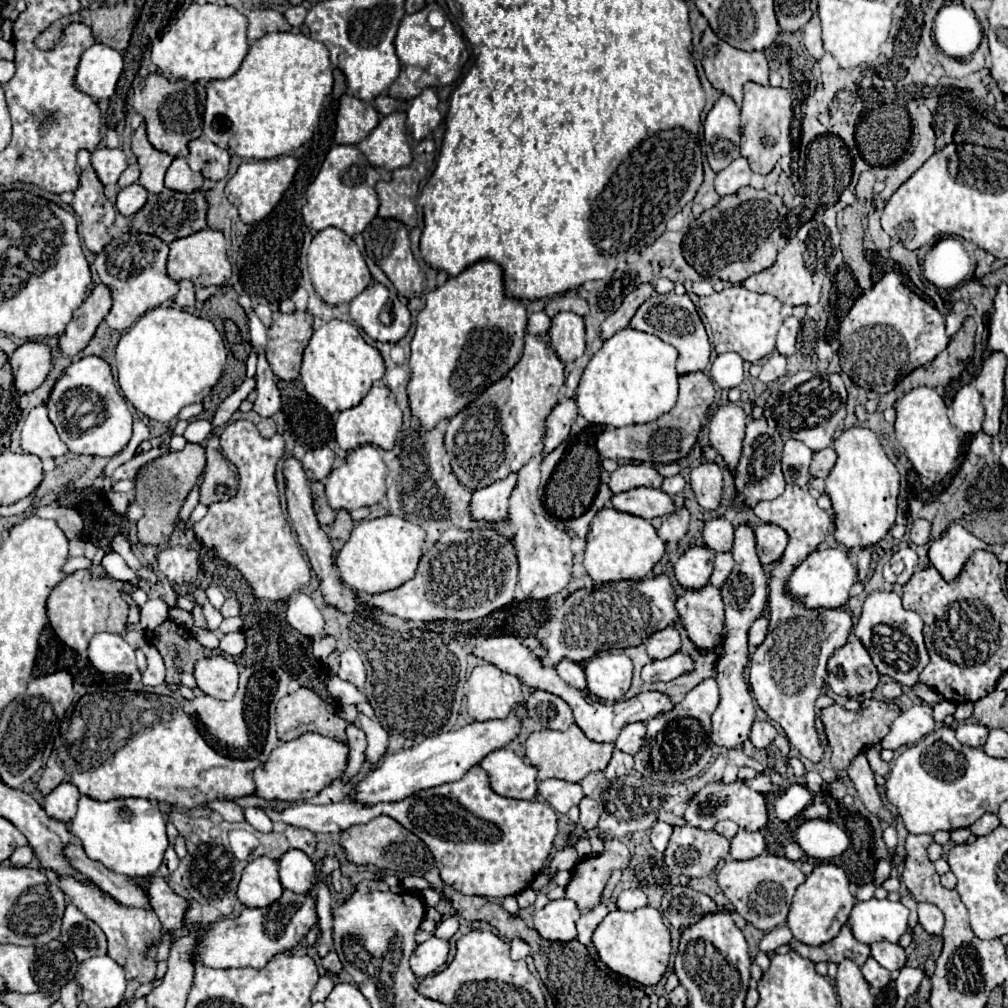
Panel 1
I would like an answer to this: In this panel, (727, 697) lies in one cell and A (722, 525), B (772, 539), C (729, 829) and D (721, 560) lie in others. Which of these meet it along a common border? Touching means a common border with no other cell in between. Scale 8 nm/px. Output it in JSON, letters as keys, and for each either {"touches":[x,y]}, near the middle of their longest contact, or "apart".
{"A":{"touches":[733,539]},"B":{"touches":[756,547]},"C":"apart","D":{"touches":[731,569]}}

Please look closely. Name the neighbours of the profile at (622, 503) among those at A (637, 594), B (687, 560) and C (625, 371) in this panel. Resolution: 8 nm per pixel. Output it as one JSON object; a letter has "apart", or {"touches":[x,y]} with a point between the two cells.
{"A":"apart","B":"apart","C":"apart"}

